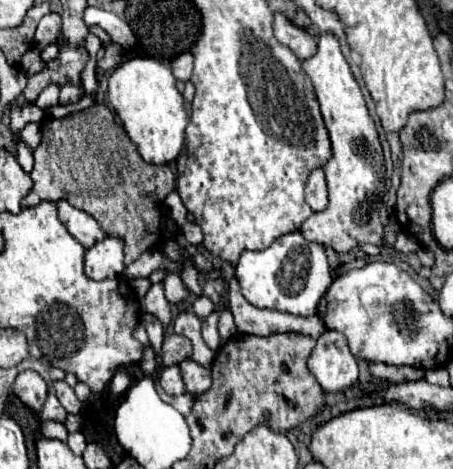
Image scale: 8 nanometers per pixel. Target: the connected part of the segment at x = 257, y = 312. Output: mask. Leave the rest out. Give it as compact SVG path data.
M235 277L229 281L229 309L235 317L237 329L247 335L267 337L269 333L301 333L301 335L309 335L317 339L325 331L325 325L317 315L293 317L291 313L279 313L271 309L253 307L243 297L241 287Z

